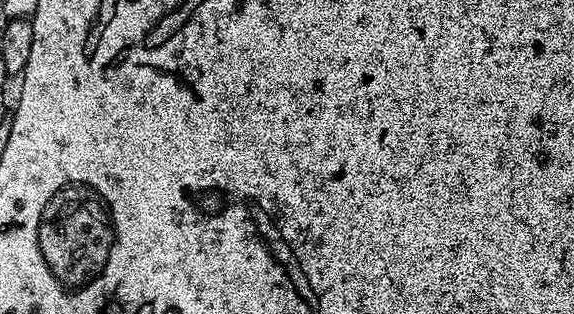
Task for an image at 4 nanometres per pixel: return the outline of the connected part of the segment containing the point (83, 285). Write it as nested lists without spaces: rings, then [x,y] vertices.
[[[65,178],[57,190],[49,190],[49,194],[45,194],[41,214],[37,214],[37,226],[33,226],[33,246],[37,246],[41,266],[49,270],[49,278],[61,286],[61,294],[81,294],[81,290],[89,290],[93,282],[101,282],[101,278],[105,278],[105,270],[109,270],[109,262],[113,262],[117,242],[121,242],[121,230],[117,230],[117,210],[113,210],[113,202],[109,202],[109,198],[105,198],[93,182],[85,182],[85,178]]]

